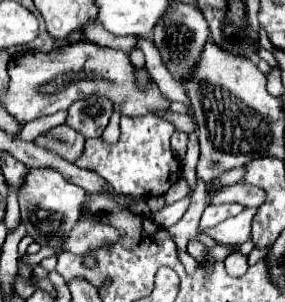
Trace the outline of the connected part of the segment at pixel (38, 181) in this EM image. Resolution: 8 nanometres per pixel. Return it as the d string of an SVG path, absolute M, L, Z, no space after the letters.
M28 169L26 181L18 191L22 223L26 225L28 235L32 235L42 245L54 247L56 253L64 251L62 245L64 245L64 239L68 237L68 231L84 215L82 213L82 203L86 199L88 199L88 195L82 187L66 181L54 169Z

